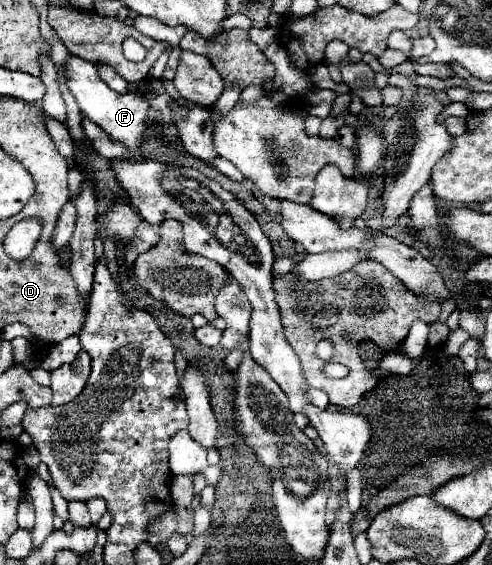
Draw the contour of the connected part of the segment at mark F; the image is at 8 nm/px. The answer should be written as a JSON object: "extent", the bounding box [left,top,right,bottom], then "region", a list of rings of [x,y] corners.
{"extent":[65,55,149,157],"region":[[[69,55],[67,63],[65,63],[65,79],[67,79],[67,89],[75,95],[77,103],[79,103],[79,109],[81,113],[85,113],[91,121],[95,121],[101,129],[105,129],[113,139],[119,139],[119,141],[125,141],[129,151],[133,153],[133,157],[139,157],[141,151],[139,151],[139,145],[141,145],[141,135],[145,133],[145,127],[147,127],[147,107],[149,107],[149,101],[143,97],[143,95],[133,95],[133,91],[129,91],[131,95],[119,95],[119,93],[113,93],[109,89],[109,85],[99,77],[99,71],[95,67],[95,63],[89,63],[77,55]]]}

